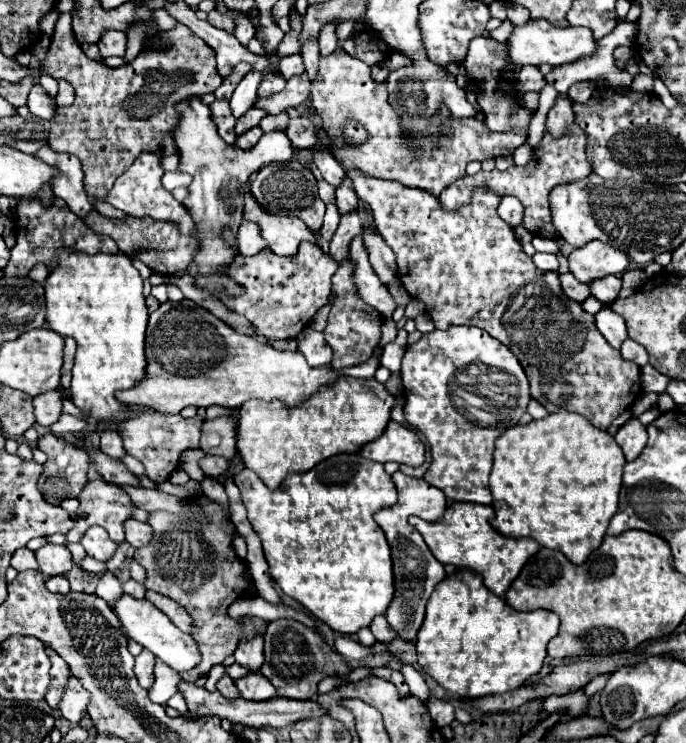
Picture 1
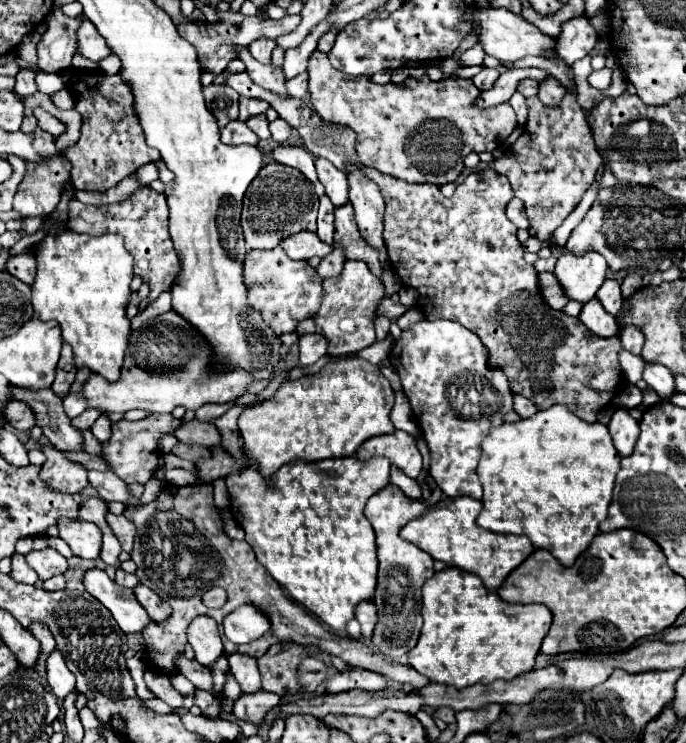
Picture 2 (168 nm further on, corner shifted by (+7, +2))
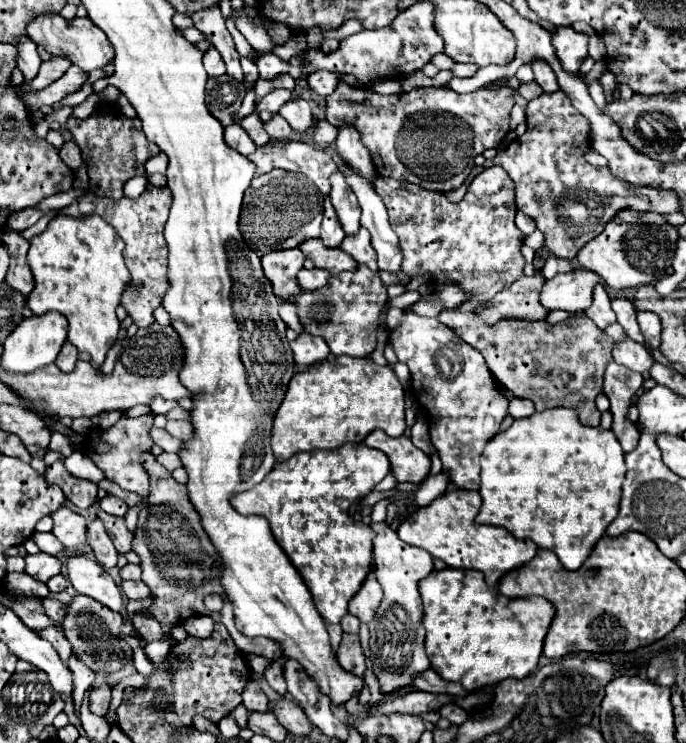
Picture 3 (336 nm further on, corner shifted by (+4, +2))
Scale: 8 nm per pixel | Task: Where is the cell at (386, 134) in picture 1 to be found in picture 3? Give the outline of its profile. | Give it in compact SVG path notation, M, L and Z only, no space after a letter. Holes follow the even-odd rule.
M339 83L335 93L327 97L327 121L335 127L343 123L355 123L357 131L361 133L363 145L369 149L375 169L381 177L393 177L401 181L415 183L427 191L447 193L463 185L467 175L473 169L473 149L475 155L483 153L485 149L499 147L509 131L509 113L513 101L511 87L497 87L487 89L481 87L473 93L459 95L445 87L423 87L411 93L399 95L379 95L367 87L349 87L347 83Z

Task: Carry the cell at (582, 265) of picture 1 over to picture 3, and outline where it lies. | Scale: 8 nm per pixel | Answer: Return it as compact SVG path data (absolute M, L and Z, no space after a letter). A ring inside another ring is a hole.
M575 269L567 275L557 275L549 279L539 295L539 301L547 311L585 311L591 305L593 287L599 283L599 277L587 269Z

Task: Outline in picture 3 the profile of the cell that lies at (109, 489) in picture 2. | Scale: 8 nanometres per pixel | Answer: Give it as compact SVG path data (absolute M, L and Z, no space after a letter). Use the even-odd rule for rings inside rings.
M73 451L65 461L63 461L65 469L79 477L79 479L87 479L93 483L99 483L101 479L105 479L103 471L99 471L99 467L95 467L95 463L91 463L91 459L87 459L87 455L83 455L81 451Z

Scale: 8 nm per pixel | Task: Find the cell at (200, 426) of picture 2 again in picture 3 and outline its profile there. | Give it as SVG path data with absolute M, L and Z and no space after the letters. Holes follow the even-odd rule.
M167 421L165 431L173 437L177 437L179 441L189 441L193 437L193 427L189 421Z

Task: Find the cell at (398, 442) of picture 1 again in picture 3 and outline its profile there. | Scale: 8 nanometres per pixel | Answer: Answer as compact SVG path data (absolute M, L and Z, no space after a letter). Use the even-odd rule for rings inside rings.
M375 429L367 435L365 445L383 451L389 457L391 471L399 483L421 483L429 475L429 455L417 449L407 435L389 437L381 429Z

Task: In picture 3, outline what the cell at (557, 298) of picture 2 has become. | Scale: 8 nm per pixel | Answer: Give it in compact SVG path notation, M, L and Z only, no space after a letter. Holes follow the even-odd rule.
M541 273L531 277L519 277L513 285L499 291L491 301L477 305L475 313L481 315L485 325L495 325L503 319L521 319L521 321L543 321L547 309L539 303L539 291L545 283Z

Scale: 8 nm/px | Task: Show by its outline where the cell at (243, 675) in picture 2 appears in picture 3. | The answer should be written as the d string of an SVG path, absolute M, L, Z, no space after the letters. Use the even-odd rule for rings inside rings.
M247 685L243 691L243 705L247 707L247 711L259 711L259 713L267 713L267 705L269 699L265 697L265 693L261 691L259 685Z

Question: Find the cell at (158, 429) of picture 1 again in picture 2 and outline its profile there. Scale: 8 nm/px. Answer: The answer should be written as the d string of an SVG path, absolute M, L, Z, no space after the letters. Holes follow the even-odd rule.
M170 413L168 415L148 415L142 421L120 419L118 423L112 423L112 437L108 439L108 443L102 445L104 459L108 461L112 471L116 475L120 475L120 479L124 479L126 483L146 483L160 465L158 463L158 459L160 459L158 439L164 435L174 435L174 431L180 425L182 423L178 419L174 419Z

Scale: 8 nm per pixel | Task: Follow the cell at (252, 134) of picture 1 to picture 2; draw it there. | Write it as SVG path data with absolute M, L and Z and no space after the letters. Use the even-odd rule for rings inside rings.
M232 121L222 129L222 141L228 145L258 145L258 135L246 127L242 121Z

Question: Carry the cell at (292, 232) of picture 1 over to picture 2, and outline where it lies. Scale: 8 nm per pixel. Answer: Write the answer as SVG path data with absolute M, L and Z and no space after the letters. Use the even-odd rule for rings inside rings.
M300 231L294 235L288 235L280 241L280 247L292 257L292 259L312 259L312 257L324 257L328 251L332 251L330 245L322 243L316 233L312 231Z

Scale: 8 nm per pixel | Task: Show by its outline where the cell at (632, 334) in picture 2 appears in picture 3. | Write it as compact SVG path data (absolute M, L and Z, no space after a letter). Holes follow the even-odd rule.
M639 311L637 313L637 321L639 321L639 327L641 327L645 339L649 341L651 349L657 349L661 345L661 323L659 323L659 315L655 315L651 311Z

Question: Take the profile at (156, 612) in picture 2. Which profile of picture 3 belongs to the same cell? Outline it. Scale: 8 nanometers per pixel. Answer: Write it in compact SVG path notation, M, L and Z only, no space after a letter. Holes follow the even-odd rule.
M121 581L121 589L129 599L145 599L151 595L149 587L143 581Z

